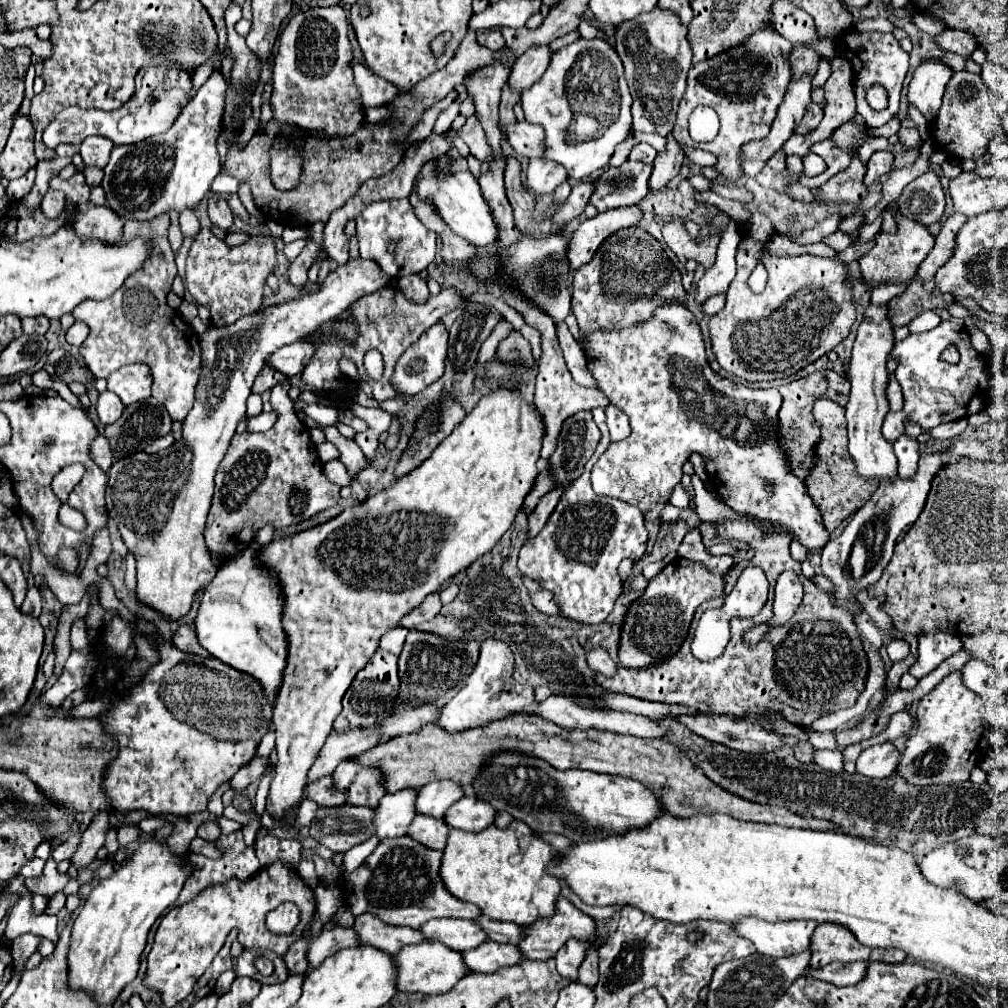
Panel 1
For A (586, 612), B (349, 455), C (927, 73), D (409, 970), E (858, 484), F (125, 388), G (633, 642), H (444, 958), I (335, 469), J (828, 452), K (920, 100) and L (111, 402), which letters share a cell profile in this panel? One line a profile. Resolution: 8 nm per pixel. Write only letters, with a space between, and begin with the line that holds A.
A
B
C K
D H
E J
F
G
I
L

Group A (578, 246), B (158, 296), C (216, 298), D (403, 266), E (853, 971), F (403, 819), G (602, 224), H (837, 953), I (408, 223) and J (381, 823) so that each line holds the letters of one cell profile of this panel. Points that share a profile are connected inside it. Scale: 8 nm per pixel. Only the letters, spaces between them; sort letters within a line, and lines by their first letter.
A G
B
C
D I
E
F J
H

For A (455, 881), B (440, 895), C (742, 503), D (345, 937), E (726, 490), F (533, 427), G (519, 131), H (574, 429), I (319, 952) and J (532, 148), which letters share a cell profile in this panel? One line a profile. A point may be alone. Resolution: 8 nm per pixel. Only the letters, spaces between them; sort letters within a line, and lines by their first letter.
A
B
C E
D I
F
G J
H

